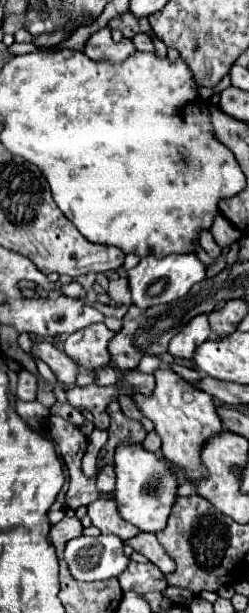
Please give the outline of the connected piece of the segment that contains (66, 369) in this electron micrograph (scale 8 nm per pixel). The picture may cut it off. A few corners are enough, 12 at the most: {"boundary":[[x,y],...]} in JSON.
{"boundary":[[50,342],[32,352],[52,368],[62,384],[74,386],[80,364]]}

